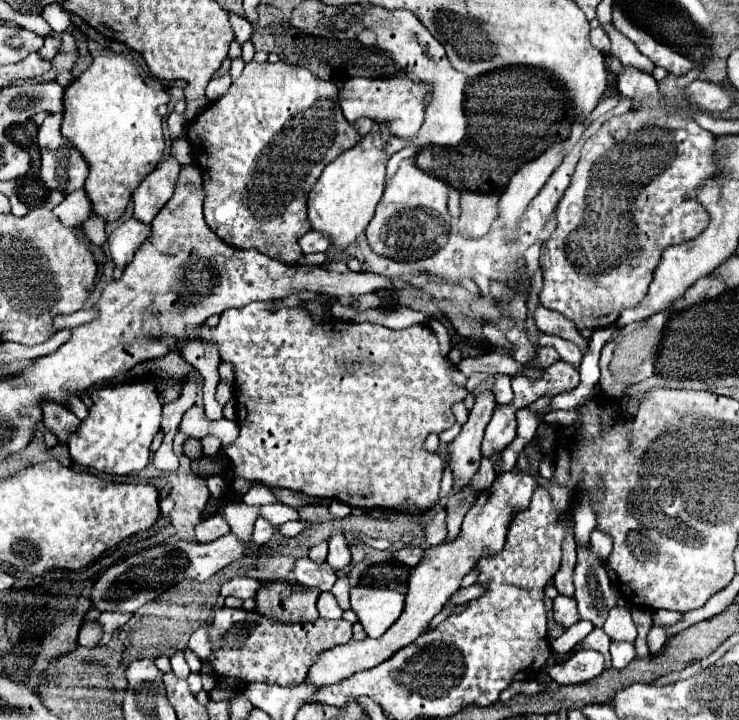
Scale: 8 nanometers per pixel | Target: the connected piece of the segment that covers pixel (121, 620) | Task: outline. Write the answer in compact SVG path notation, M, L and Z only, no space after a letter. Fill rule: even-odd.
M121 611L103 613L103 615L97 619L97 621L103 625L103 629L105 629L105 635L103 635L103 639L101 639L101 643L99 643L99 645L109 643L109 639L111 639L113 631L115 631L115 629L119 629L121 625L125 625L129 619L131 619L131 615L129 615L129 613L121 613Z

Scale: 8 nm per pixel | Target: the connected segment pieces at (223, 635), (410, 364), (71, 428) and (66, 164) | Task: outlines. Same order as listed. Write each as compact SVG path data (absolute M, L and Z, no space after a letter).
M221 607L209 625L209 635L213 643L211 661L221 681L227 681L237 689L245 687L247 681L297 685L307 679L307 671L317 653L351 639L351 623L345 619L333 621L323 617L313 623L281 623L259 615L259 611Z
M277 299L277 301L257 301L257 303L249 303L249 305L245 305L245 307L227 309L227 311L221 315L219 325L217 325L215 329L205 329L205 327L203 327L203 329L199 331L199 337L201 337L205 343L217 345L217 351L219 351L219 355L221 355L221 361L233 365L233 375L235 375L235 407L237 407L239 437L237 437L231 445L227 445L227 447L221 449L221 453L227 455L229 461L231 461L231 469L229 469L227 473L229 481L233 481L237 477L241 477L241 479L245 479L245 481L261 481L261 483L267 485L267 487L285 487L285 489L301 491L301 493L307 493L307 495L313 495L313 497L343 499L343 503L347 503L347 505L351 505L351 507L361 507L361 509L377 509L377 507L379 507L379 509L395 509L395 511L401 511L401 513L407 511L407 513L411 513L411 515L413 515L413 513L423 513L423 511L431 509L431 507L435 505L435 501L439 499L439 485L441 485L441 473L443 473L445 461L443 461L437 453L429 453L429 451L423 447L423 443L425 443L427 435L431 435L431 433L443 433L445 429L449 429L449 427L455 423L455 415L453 415L451 407L453 407L455 403L459 403L459 401L465 401L465 399L471 395L465 387L453 383L455 365L451 365L451 363L449 363L449 357L441 353L441 347L439 347L439 341L437 341L435 333L433 333L427 325L413 325L413 327L407 327L407 329L401 329L401 331L393 331L393 329L387 329L387 327L383 327L383 325L379 325L379 323L369 323L369 321L365 321L365 323L355 323L355 321L339 321L339 319L335 319L335 321L315 323L315 321L311 319L311 315L309 315L305 309L301 309L301 307L285 307L285 305L279 305L277 309L271 311L271 303L279 303L279 301L281 301L281 299Z
M51 401L43 403L43 417L45 427L59 439L59 443L67 443L69 437L75 433L75 427L81 423L81 419L75 417L69 409Z
M51 113L39 127L37 135L41 147L39 177L45 181L49 189L71 193L83 187L89 173L89 163L85 163L85 157L79 151L75 151L69 139L61 137L61 121L63 113Z

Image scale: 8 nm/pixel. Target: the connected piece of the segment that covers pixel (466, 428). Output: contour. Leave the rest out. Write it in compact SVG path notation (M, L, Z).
M483 391L475 397L475 405L469 413L467 423L463 425L459 437L449 443L449 463L453 469L455 485L465 487L471 483L473 475L479 469L481 461L481 441L487 423L491 421L493 409L495 409L495 395L493 391Z

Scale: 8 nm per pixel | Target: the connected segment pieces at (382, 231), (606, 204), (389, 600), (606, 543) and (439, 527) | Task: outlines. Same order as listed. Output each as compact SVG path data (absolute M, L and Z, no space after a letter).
M403 159L399 163L397 173L387 181L383 199L377 205L377 213L365 231L369 247L377 255L389 257L393 261L419 261L435 255L447 243L451 229L451 215L447 211L447 201L449 201L449 189L443 181L421 171L413 163L413 159Z
M625 67L623 75L619 75L617 79L617 87L619 87L619 93L629 99L629 101L639 101L641 107L637 109L629 109L627 113L619 115L619 117L613 117L609 121L605 121L601 125L601 129L597 131L597 135L593 135L585 145L583 145L583 151L581 151L581 159L577 163L577 169L575 169L575 175L573 175L573 181L569 185L569 189L565 191L565 195L561 197L557 209L555 209L555 215L557 215L557 227L555 231L551 233L551 237L545 241L545 259L541 261L541 269L543 269L543 289L539 293L539 301L543 307L547 309L555 309L559 311L561 315L565 315L567 319L571 319L575 323L575 327L581 331L581 329L603 329L603 327L609 327L617 321L619 313L623 309L629 309L629 307L637 307L643 297L647 295L647 287L653 279L653 273L661 261L661 253L665 247L669 245L679 245L679 243L685 243L685 241L691 241L695 239L697 235L701 235L701 231L705 231L705 227L709 225L709 213L701 207L701 203L697 201L697 189L709 181L709 179L715 179L719 173L721 173L721 165L717 163L717 155L715 155L715 143L717 143L717 137L705 129L701 129L697 125L697 121L693 117L687 117L681 113L681 109L677 105L669 105L665 99L663 99L663 93L659 91L657 87L657 81L647 75L647 73L641 73L637 69L631 69L631 67Z
M353 587L351 609L359 615L359 623L369 637L381 637L403 613L405 597L389 587Z
M593 531L593 533L591 533L591 549L593 549L593 553L597 553L601 559L607 559L607 557L609 557L611 545L613 545L611 537L607 537L607 535L599 533L599 531Z
M445 509L435 513L433 519L423 525L423 533L425 533L425 539L427 539L429 545L443 543L445 535L447 535L447 529L445 529Z

